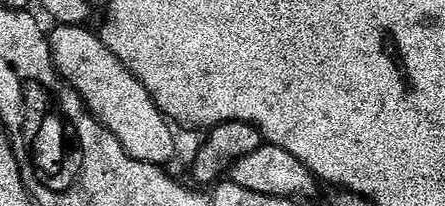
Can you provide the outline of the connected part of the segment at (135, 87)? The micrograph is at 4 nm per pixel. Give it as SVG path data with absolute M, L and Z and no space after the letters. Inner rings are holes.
M54 26L51 31L53 63L57 74L81 94L81 100L97 120L105 126L127 149L129 155L135 155L147 163L169 165L177 151L177 139L170 120L155 105L151 93L123 66L119 57L107 49L96 30L88 31L88 26Z

